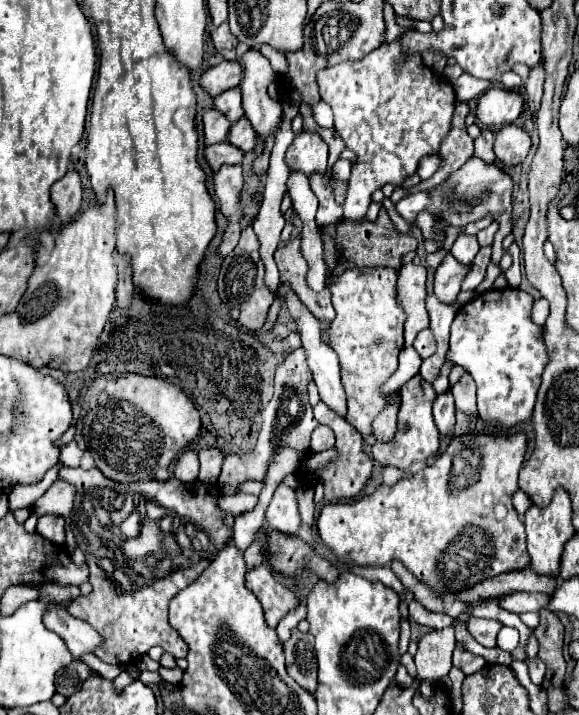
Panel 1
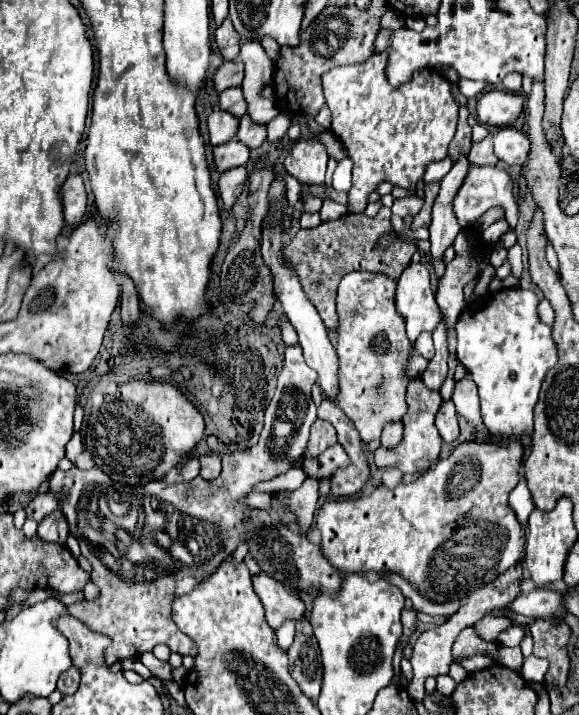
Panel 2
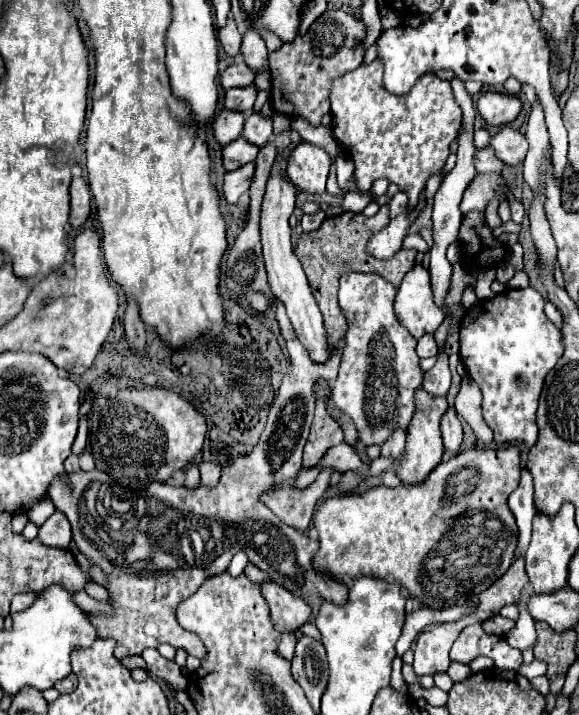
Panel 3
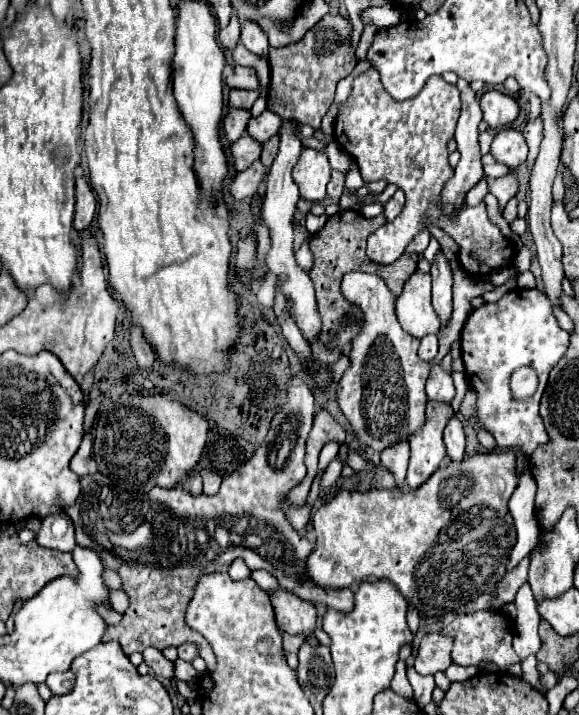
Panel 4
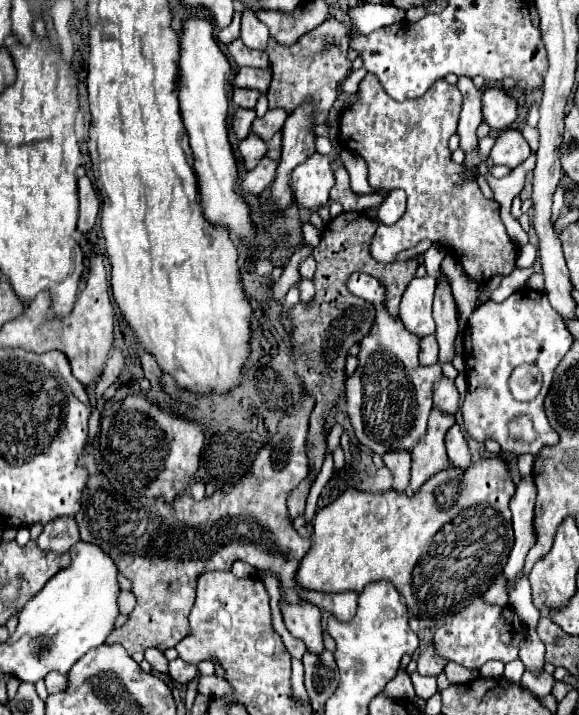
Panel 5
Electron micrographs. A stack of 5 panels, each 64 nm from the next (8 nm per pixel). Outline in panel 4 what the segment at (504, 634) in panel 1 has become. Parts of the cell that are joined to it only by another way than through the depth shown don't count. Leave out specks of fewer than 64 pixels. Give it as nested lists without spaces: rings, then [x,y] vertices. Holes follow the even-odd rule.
[[[524,584],[518,590],[514,604],[518,608],[518,618],[514,620],[516,640],[512,640],[512,646],[520,658],[526,658],[540,650],[540,636],[538,636],[540,616],[536,614],[536,600],[528,584]]]

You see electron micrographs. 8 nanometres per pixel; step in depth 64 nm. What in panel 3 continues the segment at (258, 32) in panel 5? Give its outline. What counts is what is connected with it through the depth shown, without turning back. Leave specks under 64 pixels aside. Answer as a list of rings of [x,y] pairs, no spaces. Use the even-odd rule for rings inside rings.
[[[246,32],[242,38],[242,56],[244,62],[248,64],[248,68],[258,74],[260,70],[268,70],[268,50],[264,40],[260,38],[258,32]]]

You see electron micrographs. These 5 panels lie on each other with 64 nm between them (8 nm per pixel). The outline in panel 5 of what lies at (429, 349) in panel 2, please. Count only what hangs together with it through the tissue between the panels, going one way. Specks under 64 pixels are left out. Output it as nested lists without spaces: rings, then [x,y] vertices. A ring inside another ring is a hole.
[[[424,336],[420,346],[420,364],[436,364],[438,362],[438,348],[436,348],[436,336]]]

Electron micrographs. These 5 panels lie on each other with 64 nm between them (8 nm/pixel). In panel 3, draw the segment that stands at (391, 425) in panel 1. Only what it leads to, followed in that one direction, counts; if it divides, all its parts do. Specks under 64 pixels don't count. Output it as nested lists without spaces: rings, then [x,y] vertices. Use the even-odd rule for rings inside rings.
[[[404,430],[392,432],[392,436],[382,444],[382,456],[400,458],[402,452],[404,452],[404,442],[406,442],[406,432]]]

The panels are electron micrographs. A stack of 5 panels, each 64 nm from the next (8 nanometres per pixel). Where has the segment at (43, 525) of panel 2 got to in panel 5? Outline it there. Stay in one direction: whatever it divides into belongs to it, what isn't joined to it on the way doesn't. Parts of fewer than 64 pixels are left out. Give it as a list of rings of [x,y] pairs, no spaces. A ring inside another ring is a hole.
[[[60,516],[60,520],[50,520],[42,534],[38,536],[38,546],[42,550],[52,550],[52,552],[68,552],[72,544],[80,540],[78,526],[72,516]]]

